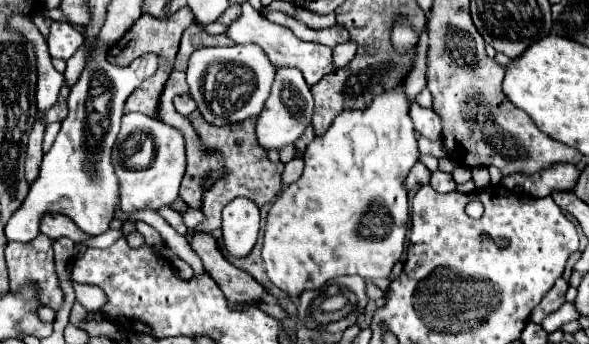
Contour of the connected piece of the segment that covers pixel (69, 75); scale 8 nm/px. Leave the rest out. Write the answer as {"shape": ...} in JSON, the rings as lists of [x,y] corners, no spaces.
{"shape":[[[77,50],[77,54],[73,54],[73,58],[69,58],[67,70],[65,70],[65,78],[67,78],[69,86],[71,86],[73,82],[77,82],[79,74],[81,74],[81,70],[83,70],[83,66],[85,66],[83,60],[85,60],[85,50]]]}

